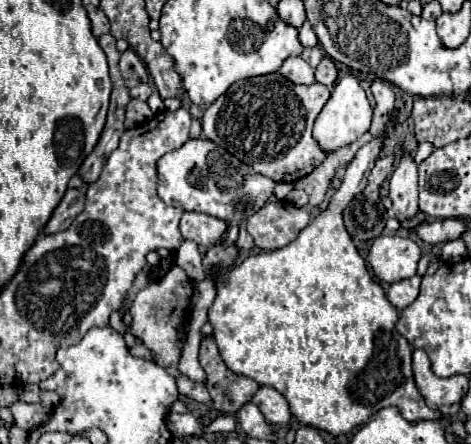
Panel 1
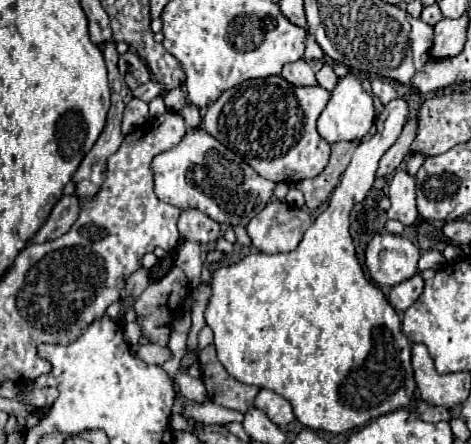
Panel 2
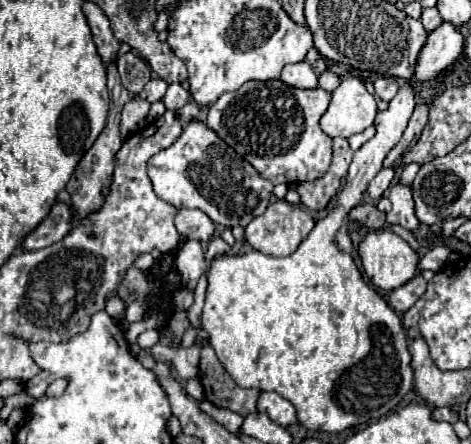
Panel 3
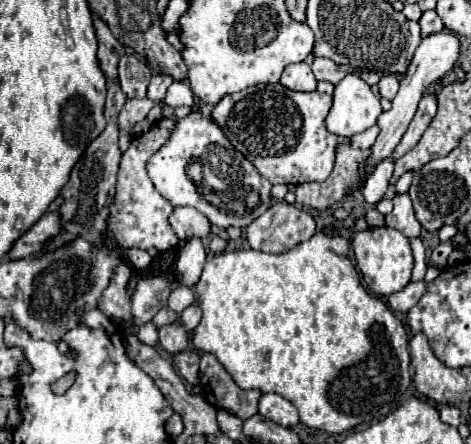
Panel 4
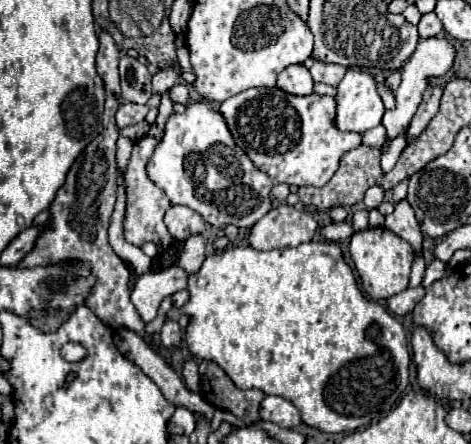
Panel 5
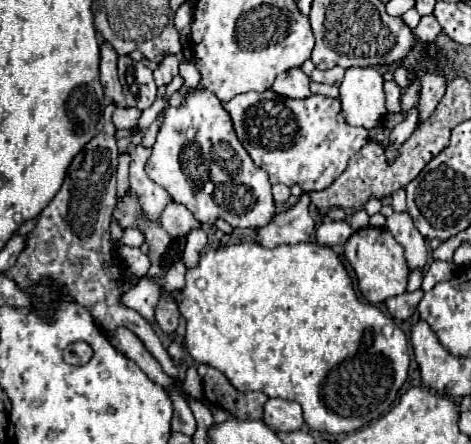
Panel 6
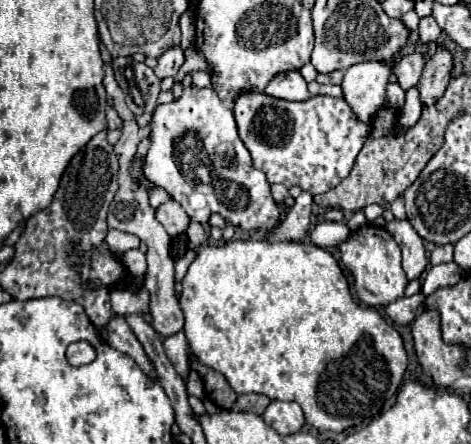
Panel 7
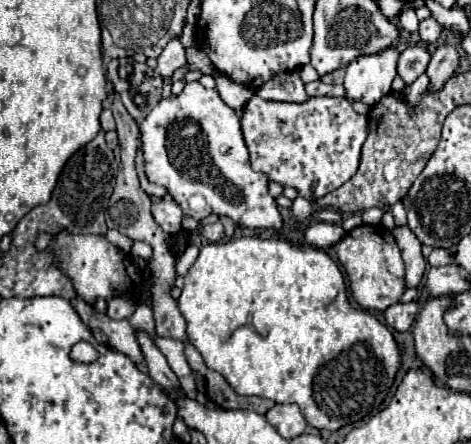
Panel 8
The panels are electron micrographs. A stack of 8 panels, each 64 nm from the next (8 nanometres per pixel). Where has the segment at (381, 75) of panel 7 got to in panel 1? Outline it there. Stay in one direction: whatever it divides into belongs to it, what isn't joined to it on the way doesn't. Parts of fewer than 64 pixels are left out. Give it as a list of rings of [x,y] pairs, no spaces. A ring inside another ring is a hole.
[[[346,74],[346,76],[340,76],[340,80],[336,82],[336,86],[332,90],[330,100],[326,102],[326,106],[318,114],[318,118],[314,122],[312,136],[320,144],[322,152],[332,154],[342,146],[356,142],[364,132],[368,132],[370,120],[372,120],[372,106],[366,98],[366,92],[362,90],[362,86],[358,84],[358,80],[352,74]]]

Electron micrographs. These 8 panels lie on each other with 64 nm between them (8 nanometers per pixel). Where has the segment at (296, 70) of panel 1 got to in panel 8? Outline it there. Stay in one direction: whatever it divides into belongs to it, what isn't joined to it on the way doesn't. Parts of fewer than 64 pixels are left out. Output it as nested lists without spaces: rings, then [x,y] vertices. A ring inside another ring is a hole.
[[[284,72],[270,78],[262,88],[258,88],[256,94],[264,100],[278,100],[278,102],[306,102],[308,100],[304,82],[300,80],[298,72]]]

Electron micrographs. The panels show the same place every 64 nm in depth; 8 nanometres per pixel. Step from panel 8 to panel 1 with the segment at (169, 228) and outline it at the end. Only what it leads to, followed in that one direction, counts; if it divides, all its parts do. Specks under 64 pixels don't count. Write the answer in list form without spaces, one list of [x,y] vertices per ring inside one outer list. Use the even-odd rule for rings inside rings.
[[[184,212],[180,220],[180,232],[186,240],[194,240],[198,246],[212,246],[222,240],[228,228],[226,220],[202,214],[202,212]]]

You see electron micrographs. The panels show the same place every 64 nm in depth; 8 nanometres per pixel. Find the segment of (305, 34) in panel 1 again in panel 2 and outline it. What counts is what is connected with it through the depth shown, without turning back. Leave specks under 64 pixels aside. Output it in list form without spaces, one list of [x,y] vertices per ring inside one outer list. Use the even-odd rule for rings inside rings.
[[[306,32],[306,54],[304,54],[304,58],[306,60],[314,60],[314,58],[320,58],[322,62],[324,62],[324,52],[322,52],[322,48],[316,44],[316,40],[314,40],[314,36],[310,34],[310,32]]]

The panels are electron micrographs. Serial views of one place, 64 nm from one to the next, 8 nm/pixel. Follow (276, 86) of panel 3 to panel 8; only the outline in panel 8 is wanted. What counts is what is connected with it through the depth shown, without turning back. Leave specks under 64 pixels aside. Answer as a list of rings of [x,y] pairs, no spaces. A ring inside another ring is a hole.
[[[254,94],[240,112],[240,126],[244,142],[250,150],[252,168],[264,172],[272,182],[296,188],[300,196],[310,200],[316,200],[340,188],[356,174],[360,164],[360,148],[368,136],[366,116],[358,114],[348,98],[328,98],[328,96],[308,98],[302,104],[292,104],[292,102],[262,100],[260,96]]]

